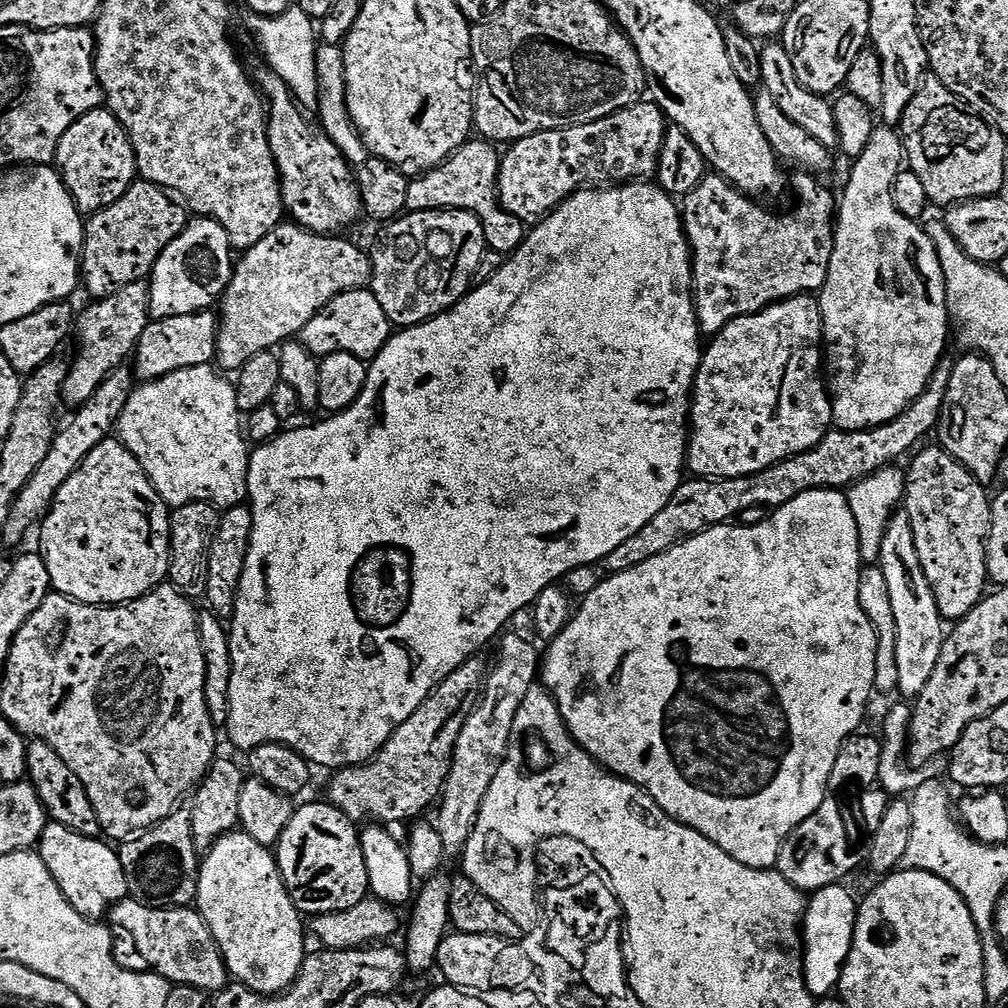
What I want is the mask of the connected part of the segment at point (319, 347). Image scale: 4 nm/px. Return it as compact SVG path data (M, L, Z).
M371 290L342 292L300 331L298 340L312 356L323 358L335 352L354 354L358 359L368 362L384 348L384 343L393 335L394 325L386 318L386 310L378 306Z

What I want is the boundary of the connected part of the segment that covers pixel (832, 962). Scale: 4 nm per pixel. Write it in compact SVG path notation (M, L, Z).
M843 883L819 889L820 908L805 907L802 925L804 945L804 981L813 997L828 998L837 991L846 958L852 949L852 935L856 929L857 901L844 896Z

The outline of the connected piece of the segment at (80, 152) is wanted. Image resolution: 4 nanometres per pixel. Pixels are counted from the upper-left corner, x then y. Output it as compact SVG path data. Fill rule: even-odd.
M98 107L88 112L62 134L56 147L55 167L67 186L72 200L81 213L91 214L109 208L137 179L136 151L132 149L132 139L128 131L118 122L118 118Z

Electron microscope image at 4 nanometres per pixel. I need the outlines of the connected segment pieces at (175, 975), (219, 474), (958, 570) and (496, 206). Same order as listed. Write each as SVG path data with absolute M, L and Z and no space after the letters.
M131 898L119 900L110 909L110 927L114 941L112 952L117 962L123 968L129 968L131 972L156 972L162 978L166 978L169 985L189 984L209 994L215 994L220 989L227 988L230 983L228 968L224 964L224 955L195 907L152 908L149 904L142 904Z
M212 364L183 368L133 387L130 402L126 402L126 410L122 410L118 421L118 439L138 458L169 509L181 508L190 502L206 502L223 510L247 501L250 444L242 427L236 385Z
M923 448L906 468L902 508L912 523L914 546L938 610L945 621L959 622L984 599L990 584L984 546L992 521L992 502L989 493L984 493L985 485L979 484L945 448Z
M483 138L469 139L468 143L449 156L437 168L422 172L409 179L406 190L406 209L408 212L433 212L439 208L457 208L463 212L472 212L482 222L484 242L505 254L515 252L526 235L525 221L514 218L500 204L496 194L496 182L500 173L501 153L496 152L497 145Z

